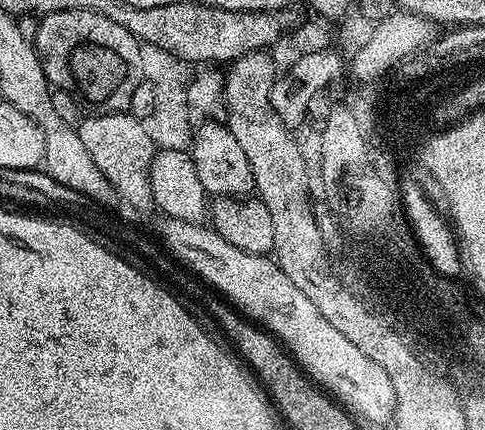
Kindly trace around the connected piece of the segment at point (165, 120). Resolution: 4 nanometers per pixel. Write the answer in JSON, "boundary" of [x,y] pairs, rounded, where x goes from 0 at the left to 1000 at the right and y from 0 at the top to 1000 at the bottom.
{"boundary":[[[293,102],[287,119],[291,140],[291,191],[282,205],[282,219],[274,223],[270,260],[276,272],[295,286],[295,305],[311,314],[318,340],[326,349],[392,344],[402,307],[400,284],[390,284],[394,256],[386,212],[381,209],[384,181],[373,181],[375,144],[357,133],[336,109]]]}

